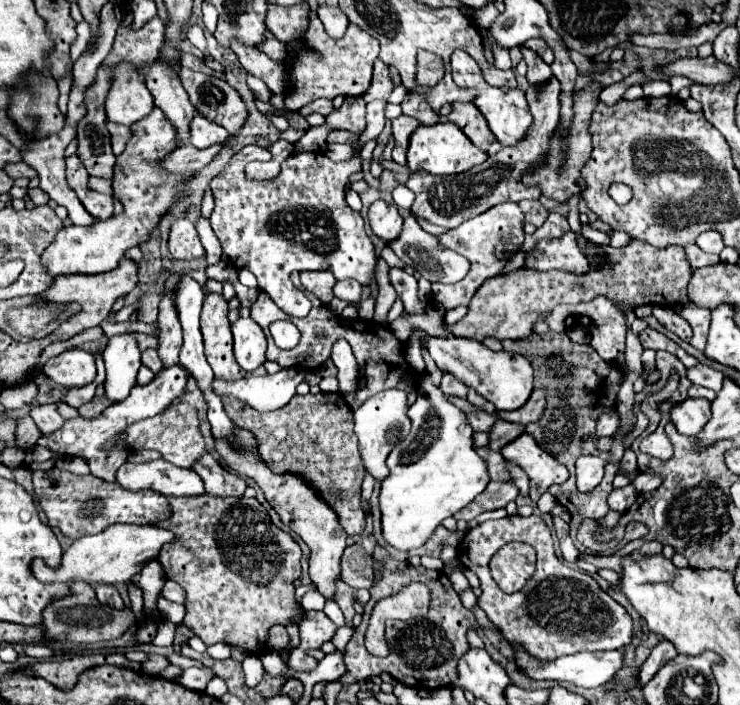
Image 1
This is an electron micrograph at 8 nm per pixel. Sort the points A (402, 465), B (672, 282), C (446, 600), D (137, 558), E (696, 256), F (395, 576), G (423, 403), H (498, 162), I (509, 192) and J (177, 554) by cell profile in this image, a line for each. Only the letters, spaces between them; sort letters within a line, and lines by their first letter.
A G
B
C F
D
E
H I
J

